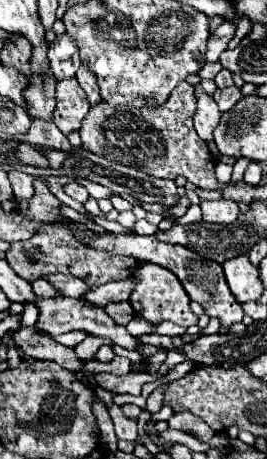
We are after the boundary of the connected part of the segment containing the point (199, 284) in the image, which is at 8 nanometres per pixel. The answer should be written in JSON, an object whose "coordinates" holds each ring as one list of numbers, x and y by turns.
{"coordinates":[[97,235,95,239,87,239,83,237,83,241,89,247,97,247,97,249,105,249,105,251,113,251,119,255,133,255,139,261,149,261,149,263,157,263,169,271,173,271,177,275,177,279,181,281,181,285,185,287,187,295,191,297,191,301,197,301,203,305,205,313,209,317,217,317,221,321,221,329,219,333,227,333,229,325,237,323,243,319,243,309,241,303,235,299,235,295,231,295,227,283,225,283,225,275,223,275,223,267,217,261,211,259,203,259,199,257,195,251,183,247,183,245,169,245,169,243,161,243,157,241,153,235]]}

